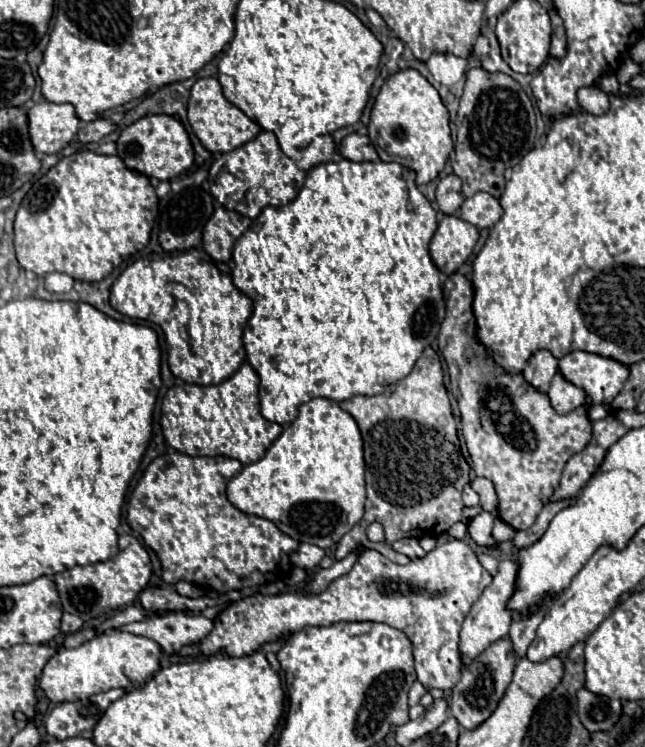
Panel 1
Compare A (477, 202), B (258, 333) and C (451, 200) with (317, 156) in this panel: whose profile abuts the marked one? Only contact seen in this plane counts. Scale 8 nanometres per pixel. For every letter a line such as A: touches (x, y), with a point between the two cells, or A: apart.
A: apart
B: touches (298, 191)
C: apart

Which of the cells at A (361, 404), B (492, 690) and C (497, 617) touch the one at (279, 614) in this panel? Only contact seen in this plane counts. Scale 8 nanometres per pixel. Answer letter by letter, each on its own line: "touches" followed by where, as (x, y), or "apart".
A: touches (386, 556)
B: touches (457, 682)
C: touches (465, 618)

